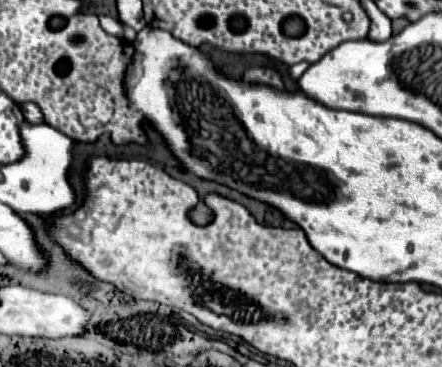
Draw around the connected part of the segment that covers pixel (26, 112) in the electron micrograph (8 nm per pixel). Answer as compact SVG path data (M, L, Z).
M31 102L22 105L23 115L29 123L37 124L44 122L43 115L39 107Z

